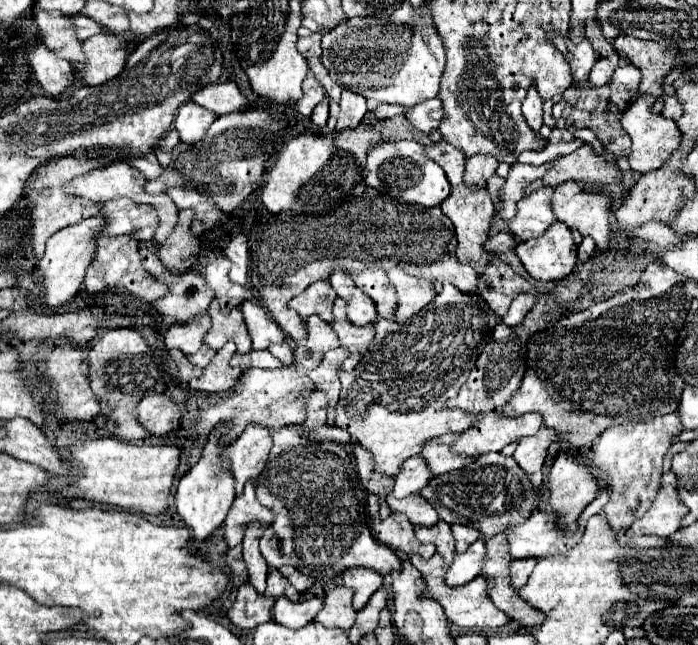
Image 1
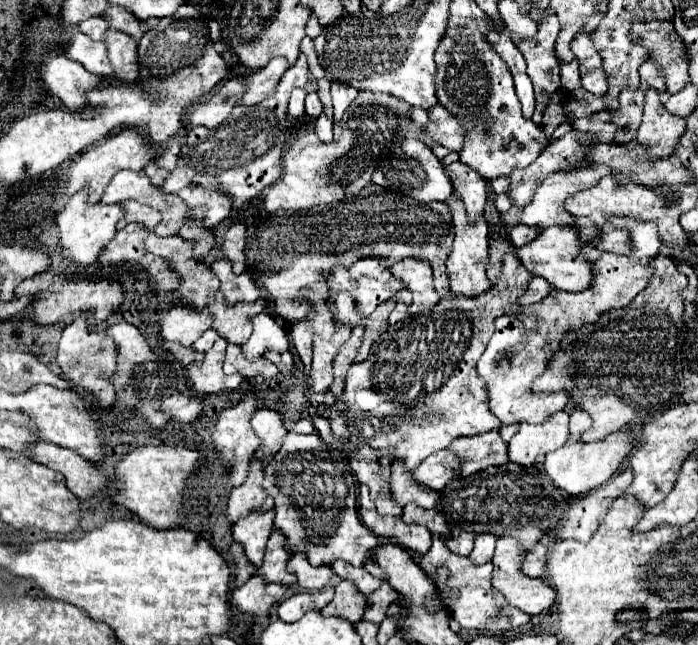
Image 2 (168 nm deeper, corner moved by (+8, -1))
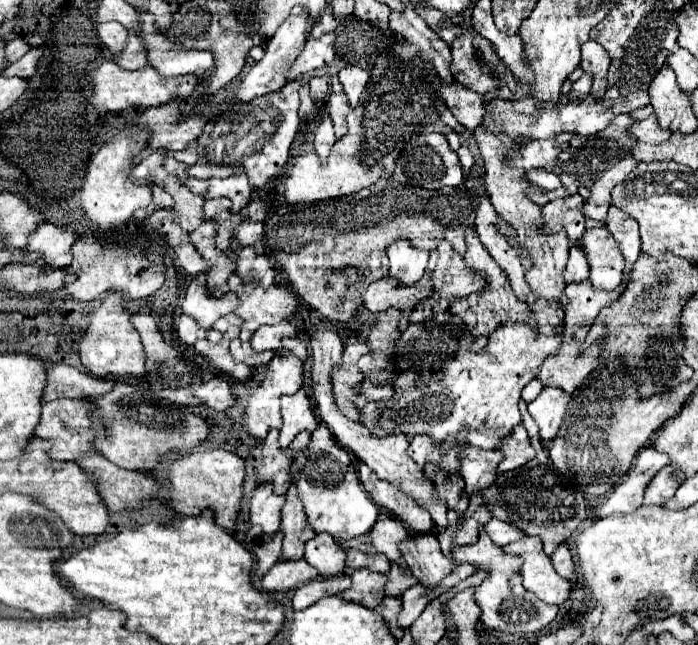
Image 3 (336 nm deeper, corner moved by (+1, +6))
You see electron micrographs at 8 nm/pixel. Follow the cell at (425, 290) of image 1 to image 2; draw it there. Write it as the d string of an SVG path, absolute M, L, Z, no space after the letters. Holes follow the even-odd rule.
M414 258L402 260L392 266L392 274L396 278L402 278L404 286L412 292L412 304L408 306L410 314L418 314L430 306L434 306L440 296L434 290L432 282L432 268L424 262L418 262Z

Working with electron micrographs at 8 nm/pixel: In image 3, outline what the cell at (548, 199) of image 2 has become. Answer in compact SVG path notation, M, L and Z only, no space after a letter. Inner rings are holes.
M627 157L623 161L619 161L615 167L611 167L609 171L605 171L605 175L601 179L597 179L591 185L591 199L585 201L585 217L603 221L607 217L611 203L611 191L617 183L621 183L633 169L637 167L637 161L633 157Z

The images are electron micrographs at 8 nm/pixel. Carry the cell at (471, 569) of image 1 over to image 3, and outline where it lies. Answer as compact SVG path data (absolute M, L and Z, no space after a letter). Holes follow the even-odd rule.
M491 519L491 521L485 525L485 529L487 529L489 537L493 539L493 543L499 545L499 547L505 547L507 543L513 543L513 541L525 537L525 533L523 533L519 527L509 525L509 523L505 523L505 521L499 521L499 519Z

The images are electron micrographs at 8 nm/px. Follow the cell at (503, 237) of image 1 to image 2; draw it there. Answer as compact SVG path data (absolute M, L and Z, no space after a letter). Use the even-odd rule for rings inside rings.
M518 224L518 226L514 226L514 228L510 230L508 240L510 240L510 244L512 244L514 248L522 248L522 246L526 246L528 242L532 242L532 240L538 236L538 232L540 232L540 230L534 230L534 228L528 228L528 226Z

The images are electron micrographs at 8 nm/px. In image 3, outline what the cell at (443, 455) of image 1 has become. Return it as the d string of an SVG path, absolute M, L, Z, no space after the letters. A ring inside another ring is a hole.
M523 425L515 427L515 431L503 441L503 445L499 447L499 451L505 455L503 463L499 465L499 473L519 469L527 461L535 459L535 449L531 447L529 435L527 435L527 431L525 431Z

